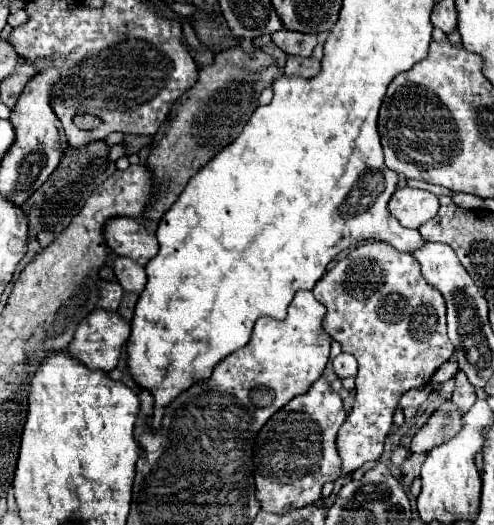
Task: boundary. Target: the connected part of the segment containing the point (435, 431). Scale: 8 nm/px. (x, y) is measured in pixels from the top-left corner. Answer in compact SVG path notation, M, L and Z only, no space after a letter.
M451 402L441 404L433 412L425 428L421 428L413 436L409 452L429 452L433 446L439 446L439 442L445 442L447 438L451 438L451 434L459 432L459 422L461 422L461 412L455 410Z

